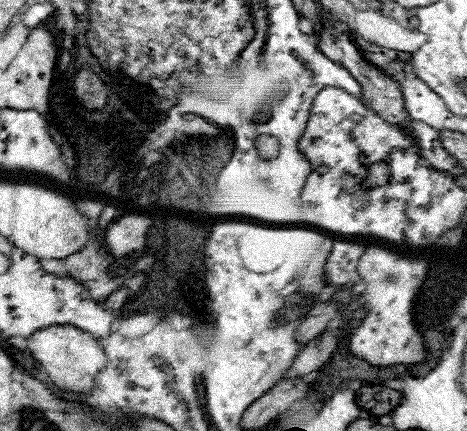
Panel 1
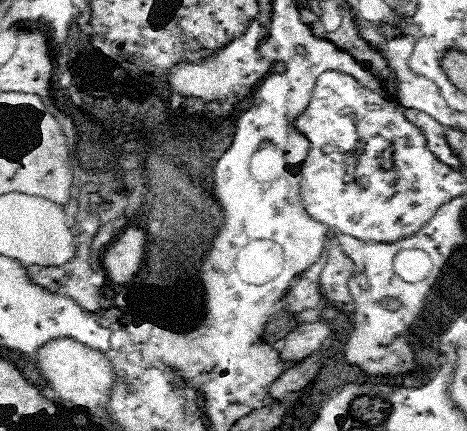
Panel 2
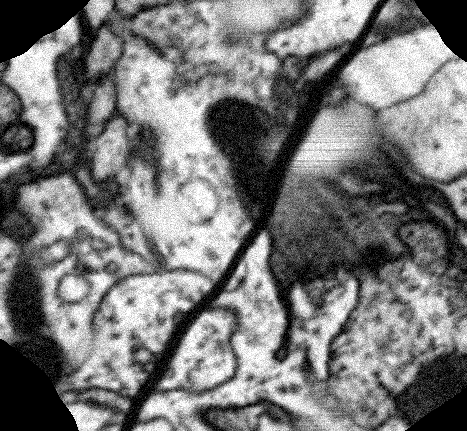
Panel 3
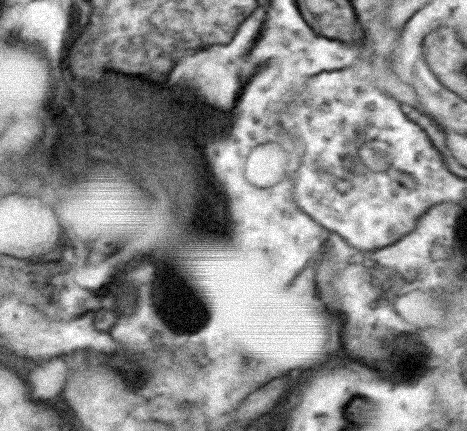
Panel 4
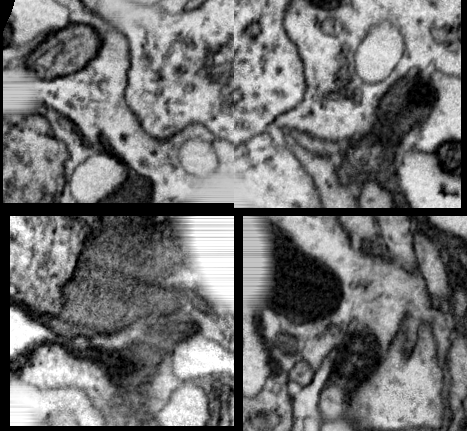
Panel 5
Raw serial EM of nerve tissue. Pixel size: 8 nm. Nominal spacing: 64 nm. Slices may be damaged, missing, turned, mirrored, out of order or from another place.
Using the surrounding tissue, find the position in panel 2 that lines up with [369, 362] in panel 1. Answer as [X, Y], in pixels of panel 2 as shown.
[367, 375]

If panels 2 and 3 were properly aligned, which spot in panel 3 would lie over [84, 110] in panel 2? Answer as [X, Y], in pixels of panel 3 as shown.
[403, 203]

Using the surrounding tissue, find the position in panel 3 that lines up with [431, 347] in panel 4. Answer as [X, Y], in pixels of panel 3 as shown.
[5, 233]

